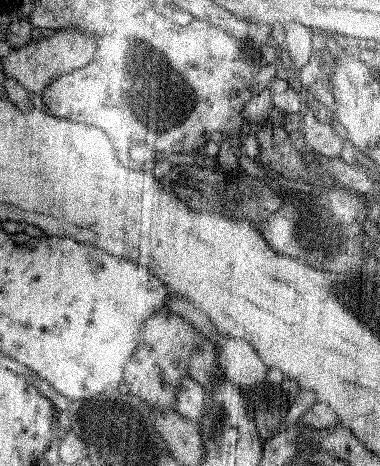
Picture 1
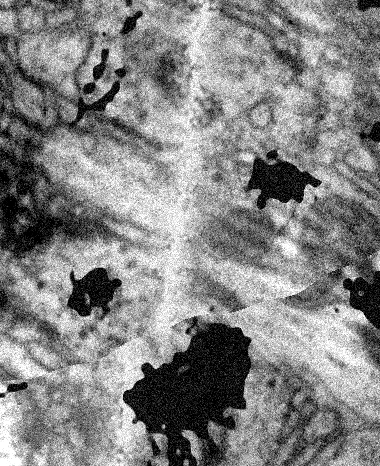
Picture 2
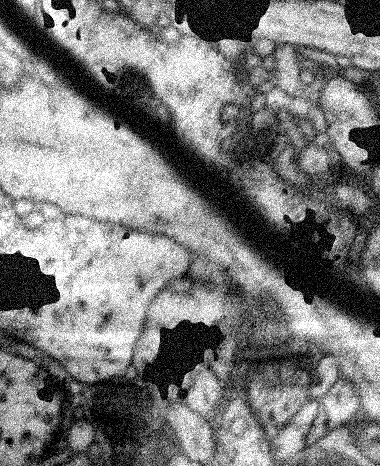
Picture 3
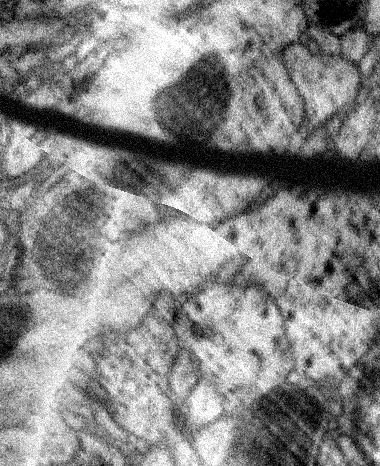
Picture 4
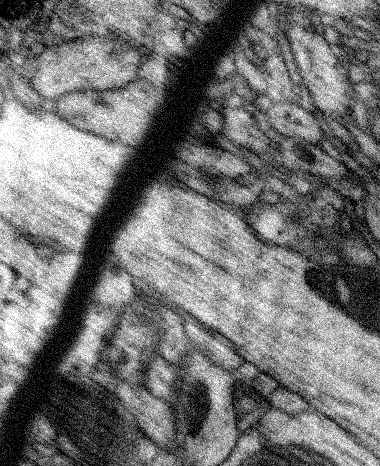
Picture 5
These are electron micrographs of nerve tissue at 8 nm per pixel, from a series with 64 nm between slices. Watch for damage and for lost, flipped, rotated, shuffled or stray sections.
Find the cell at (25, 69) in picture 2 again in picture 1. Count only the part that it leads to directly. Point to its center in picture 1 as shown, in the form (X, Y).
(36, 65)

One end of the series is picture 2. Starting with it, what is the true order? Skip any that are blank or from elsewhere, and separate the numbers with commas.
2, 4, 3, 1, 5

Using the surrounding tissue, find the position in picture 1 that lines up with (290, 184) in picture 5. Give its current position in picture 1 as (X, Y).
(310, 195)

